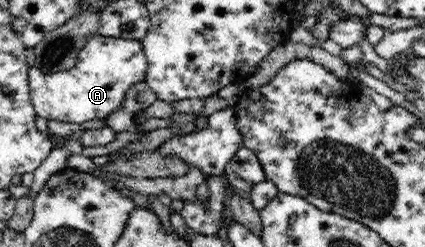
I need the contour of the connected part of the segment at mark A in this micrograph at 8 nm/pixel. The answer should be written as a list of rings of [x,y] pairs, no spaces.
[[[97,34],[91,37],[86,45],[83,45],[75,65],[70,69],[58,73],[42,73],[36,66],[30,68],[31,101],[37,115],[47,120],[53,119],[54,121],[64,121],[64,123],[86,123],[92,119],[106,119],[110,113],[122,107],[125,93],[132,85],[145,81],[147,67],[148,62],[143,52],[141,40],[104,37]]]

